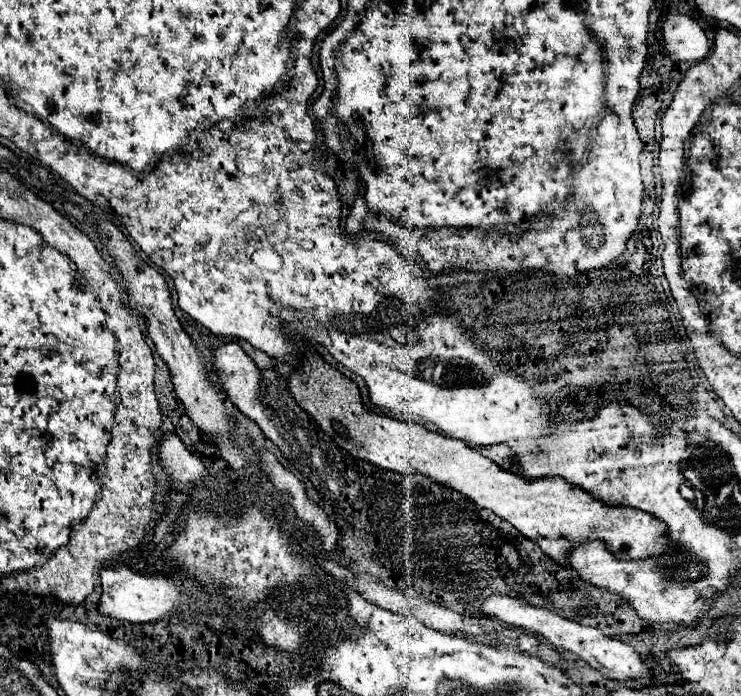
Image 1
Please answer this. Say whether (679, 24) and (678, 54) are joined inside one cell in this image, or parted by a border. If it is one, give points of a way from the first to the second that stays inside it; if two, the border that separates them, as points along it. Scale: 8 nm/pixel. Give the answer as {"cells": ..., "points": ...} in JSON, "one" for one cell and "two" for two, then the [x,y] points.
{"cells":"one","points":[[688,46]]}

